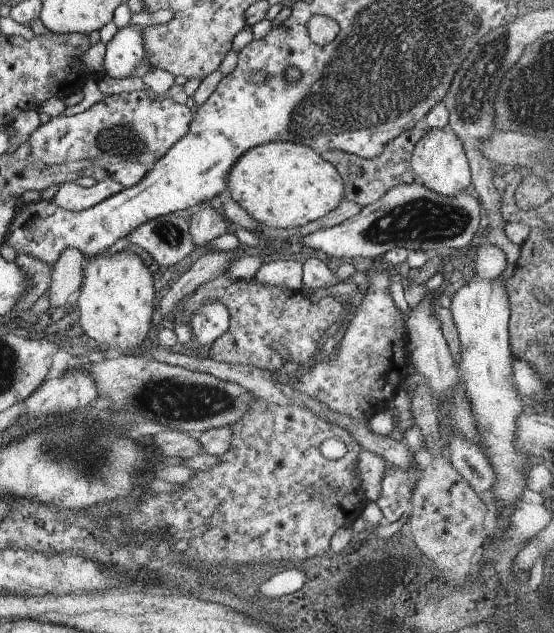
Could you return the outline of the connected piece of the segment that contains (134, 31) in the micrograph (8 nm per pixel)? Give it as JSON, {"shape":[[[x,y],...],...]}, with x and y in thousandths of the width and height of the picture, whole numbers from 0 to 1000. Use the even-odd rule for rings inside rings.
{"shape":[[[235,36],[211,46],[190,73],[186,120],[213,126],[233,123],[236,114],[256,101],[255,51],[253,41]]]}

